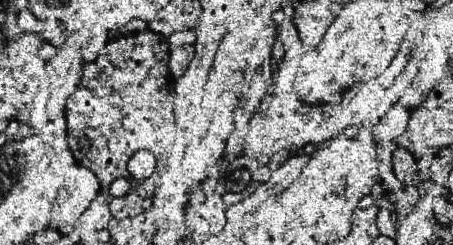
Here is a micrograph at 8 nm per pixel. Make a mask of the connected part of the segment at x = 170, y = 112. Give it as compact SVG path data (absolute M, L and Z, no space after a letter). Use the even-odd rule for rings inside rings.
M142 31L138 35L126 35L118 41L110 41L102 47L98 59L92 67L84 69L84 81L80 89L72 95L68 105L68 139L74 155L80 163L94 169L102 181L102 195L110 205L114 217L134 217L150 207L156 187L156 177L142 181L142 195L130 193L124 199L114 199L108 185L120 175L126 177L126 161L138 149L150 149L158 159L166 149L170 131L174 129L174 75L168 67L168 47L162 37L152 31ZM86 75L90 79L90 89L98 99L86 99ZM78 127L86 135L88 145L78 143Z

